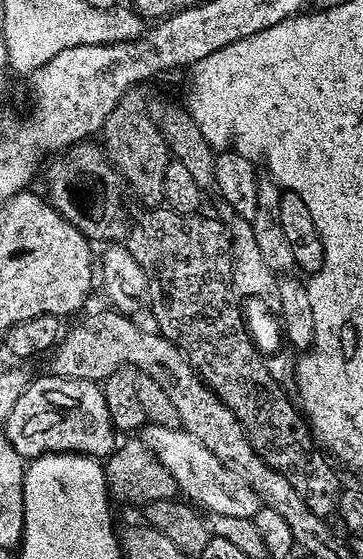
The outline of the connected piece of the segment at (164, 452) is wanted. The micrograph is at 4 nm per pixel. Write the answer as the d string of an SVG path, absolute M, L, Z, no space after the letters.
M148 422L139 429L138 436L154 454L154 458L158 458L158 462L170 470L170 478L174 478L179 495L191 501L197 509L208 514L252 518L262 506L257 492L241 480L231 466L214 458L214 454L210 454L210 450L206 450L206 446L202 446L202 442L198 442L198 438L194 438L194 434L184 428Z

